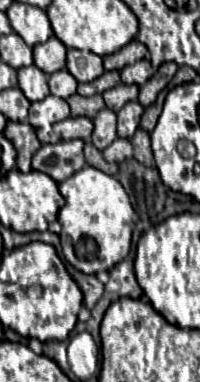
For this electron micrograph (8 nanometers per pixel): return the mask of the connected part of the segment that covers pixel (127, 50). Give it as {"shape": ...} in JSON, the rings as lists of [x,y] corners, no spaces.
{"shape":[[[131,41],[122,47],[120,51],[112,53],[112,55],[106,55],[104,57],[104,69],[112,71],[112,69],[122,69],[126,65],[131,65],[138,60],[144,59],[148,56],[148,50],[145,45],[139,41]]]}

